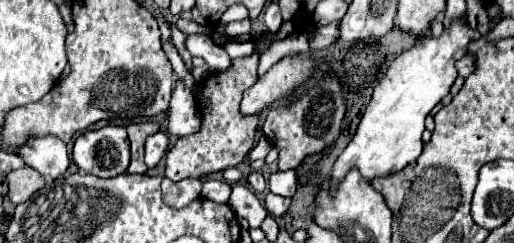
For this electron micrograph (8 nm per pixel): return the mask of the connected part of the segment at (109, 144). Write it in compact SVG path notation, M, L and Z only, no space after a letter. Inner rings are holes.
M103 126L89 130L75 140L73 160L79 170L101 178L113 178L129 166L129 140L123 126Z

